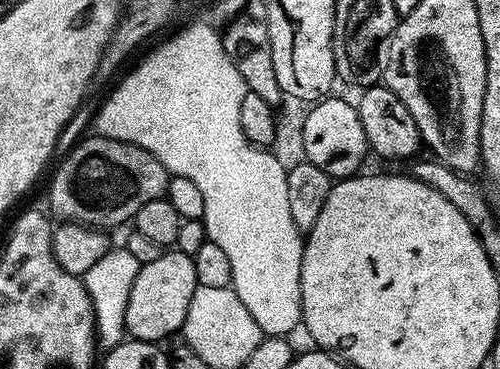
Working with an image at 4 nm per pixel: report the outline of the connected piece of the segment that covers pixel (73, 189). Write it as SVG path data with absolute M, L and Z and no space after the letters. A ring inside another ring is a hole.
M92 134L92 139L84 138L75 143L71 150L66 152L63 164L55 171L51 179L51 207L60 216L60 220L71 220L77 223L86 223L100 229L111 229L114 223L123 223L134 220L141 209L141 205L154 199L162 199L167 194L169 172L153 153L141 149L132 143L106 139L104 135Z

